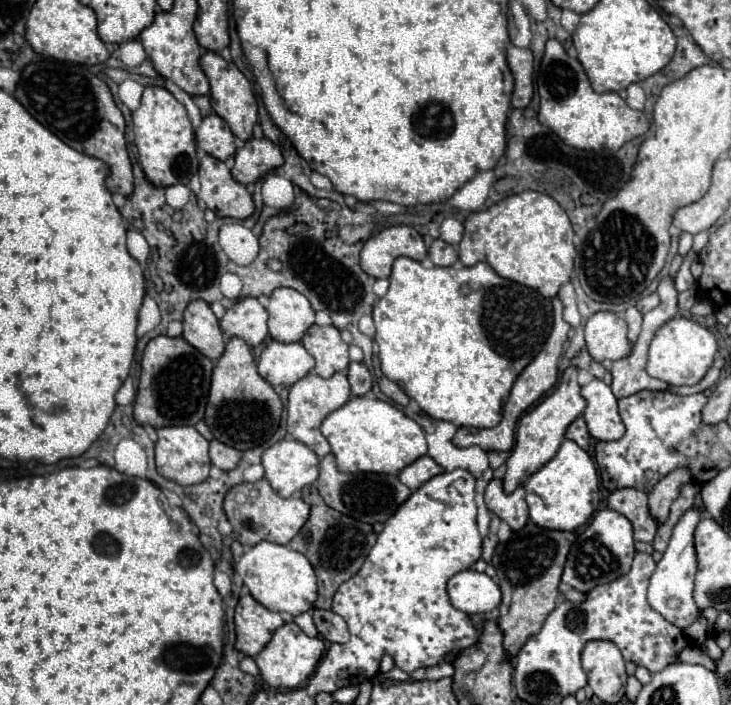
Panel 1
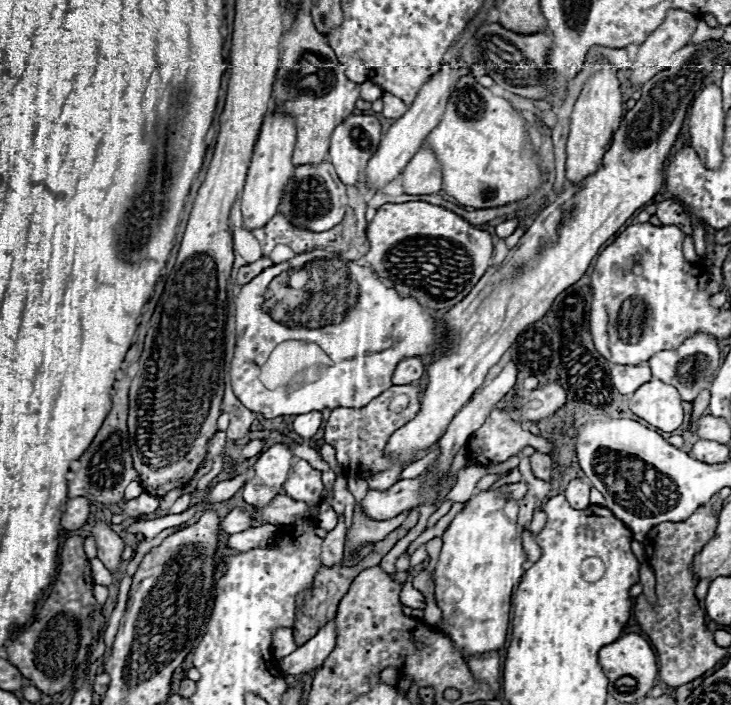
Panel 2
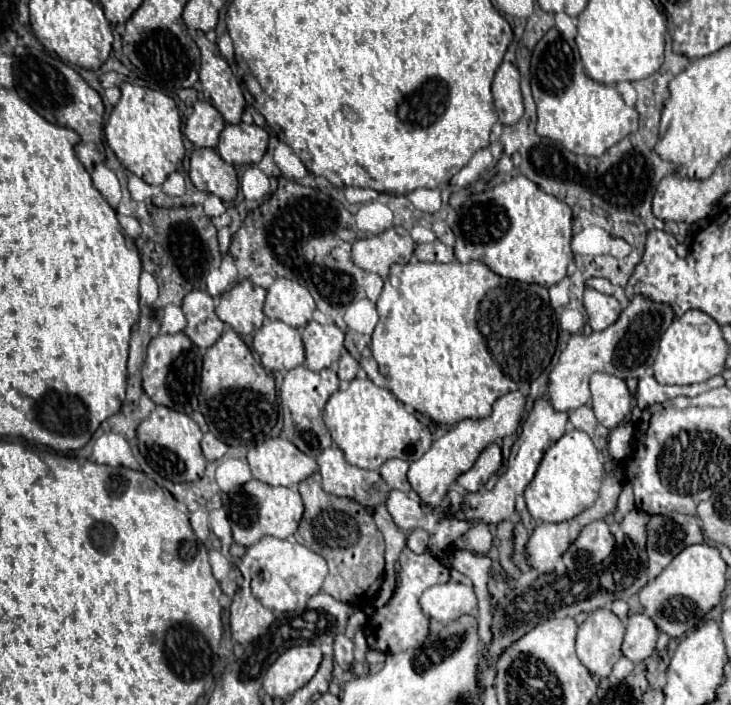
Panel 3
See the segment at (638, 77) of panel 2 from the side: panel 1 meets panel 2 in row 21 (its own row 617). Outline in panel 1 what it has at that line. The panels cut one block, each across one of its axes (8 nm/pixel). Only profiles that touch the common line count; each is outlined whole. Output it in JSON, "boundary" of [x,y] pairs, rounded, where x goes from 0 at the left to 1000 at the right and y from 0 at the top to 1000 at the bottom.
{"boundary":[[[944,721],[938,723],[938,729],[927,738],[927,743],[922,746],[917,772],[906,789],[906,794],[897,800],[897,809],[889,820],[889,834],[886,834],[886,854],[889,860],[903,868],[914,882],[925,885],[927,891],[938,891],[944,888],[955,874],[958,874],[958,862],[952,860],[949,848],[947,848],[947,834],[949,834],[949,817],[952,817],[952,780],[949,780],[949,752],[952,743],[960,735],[960,723],[958,721]]]}

